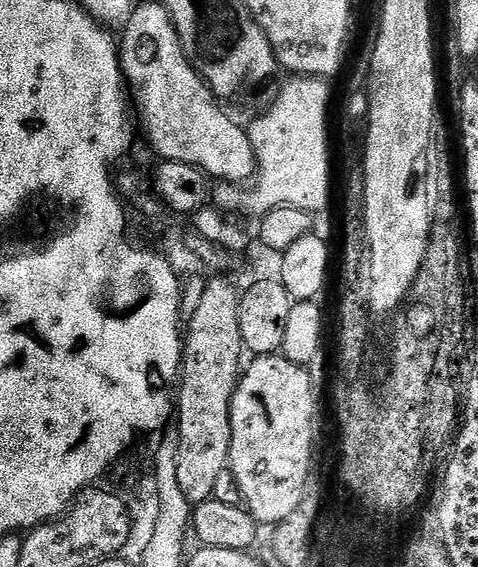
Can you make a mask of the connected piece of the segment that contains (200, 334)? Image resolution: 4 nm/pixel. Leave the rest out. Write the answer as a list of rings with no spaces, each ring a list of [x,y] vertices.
[[[212,276],[210,280],[204,284],[203,294],[201,295],[201,303],[197,303],[195,310],[190,312],[191,322],[185,325],[185,342],[183,344],[183,364],[179,380],[177,382],[177,417],[179,413],[179,433],[177,432],[177,440],[179,442],[179,450],[177,451],[177,487],[181,487],[181,495],[185,495],[185,499],[189,499],[192,507],[200,505],[203,501],[210,501],[216,496],[215,488],[219,485],[223,473],[228,472],[229,462],[231,459],[231,396],[235,394],[235,386],[239,384],[241,376],[241,364],[239,360],[245,357],[243,340],[241,339],[241,323],[239,322],[239,299],[240,290],[235,290],[236,283],[234,280],[228,279],[226,276]]]

